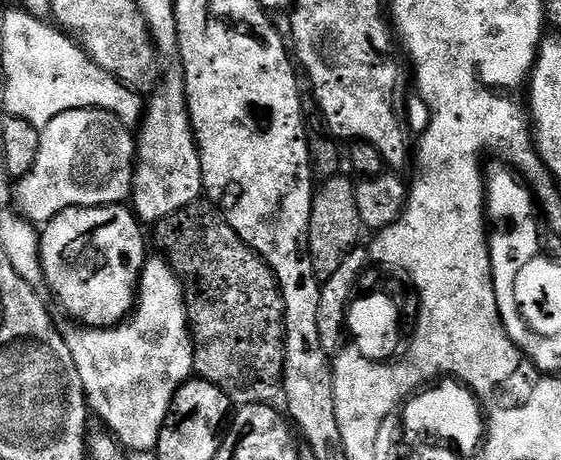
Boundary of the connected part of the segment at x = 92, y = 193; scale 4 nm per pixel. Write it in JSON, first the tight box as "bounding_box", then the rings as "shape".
{"bounding_box":[18,109,137,227],"shape":[[[77,109],[57,115],[41,129],[33,167],[18,178],[18,212],[33,225],[42,227],[66,209],[124,204],[130,198],[135,178],[137,137],[131,132],[105,109]]]}

